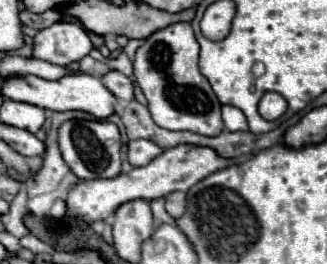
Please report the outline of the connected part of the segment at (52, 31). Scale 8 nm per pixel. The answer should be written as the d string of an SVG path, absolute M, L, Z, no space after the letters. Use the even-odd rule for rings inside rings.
M56 22L34 36L32 58L58 66L70 66L92 50L92 42L80 24Z

